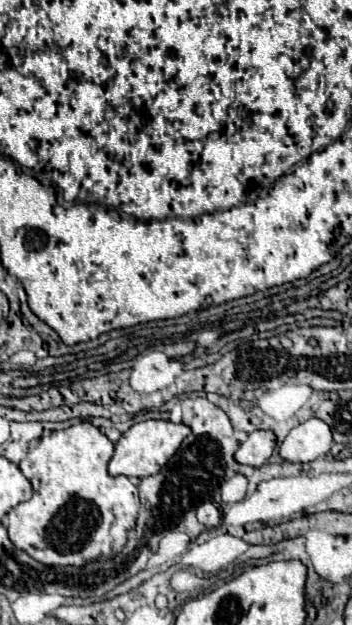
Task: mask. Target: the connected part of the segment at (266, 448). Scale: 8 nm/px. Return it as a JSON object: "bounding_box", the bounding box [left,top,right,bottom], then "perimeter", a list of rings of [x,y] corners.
{"bounding_box":[235,431,275,467],"perimeter":[[[253,431],[245,443],[239,445],[235,459],[241,465],[261,467],[273,453],[275,433],[273,431]]]}

